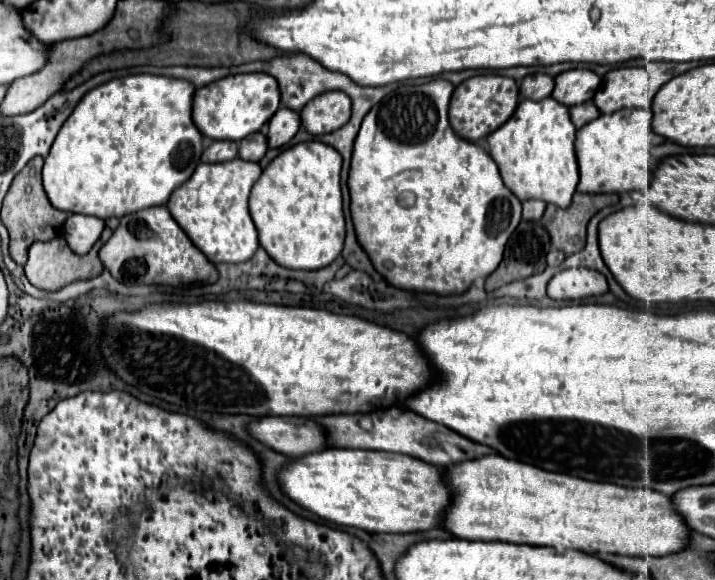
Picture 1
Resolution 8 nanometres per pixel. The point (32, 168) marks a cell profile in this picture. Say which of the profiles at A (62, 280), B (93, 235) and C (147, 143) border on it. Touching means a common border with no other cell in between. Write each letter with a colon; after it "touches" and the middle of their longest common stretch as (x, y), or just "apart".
A: touches (37, 241)
B: touches (63, 223)
C: touches (46, 192)

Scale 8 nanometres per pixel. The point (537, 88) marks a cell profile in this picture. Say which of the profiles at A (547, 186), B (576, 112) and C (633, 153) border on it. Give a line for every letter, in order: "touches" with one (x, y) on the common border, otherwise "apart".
A: touches (535, 100)
B: apart
C: apart

